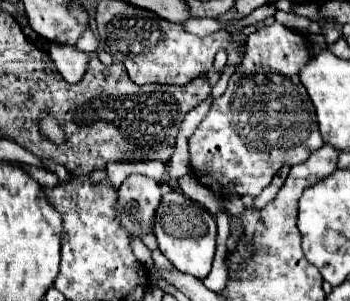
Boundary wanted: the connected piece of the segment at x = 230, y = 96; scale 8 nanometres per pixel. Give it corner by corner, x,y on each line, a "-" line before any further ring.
273,23
257,29
247,37
247,53
229,79
227,91
213,101
211,111
195,129
189,139
191,171
205,187
219,195
251,195
257,197
275,177
283,165
297,165
309,159
313,151
323,147
323,139
317,127
315,107
299,79
301,67
311,61
311,47
303,33
289,29
281,23

